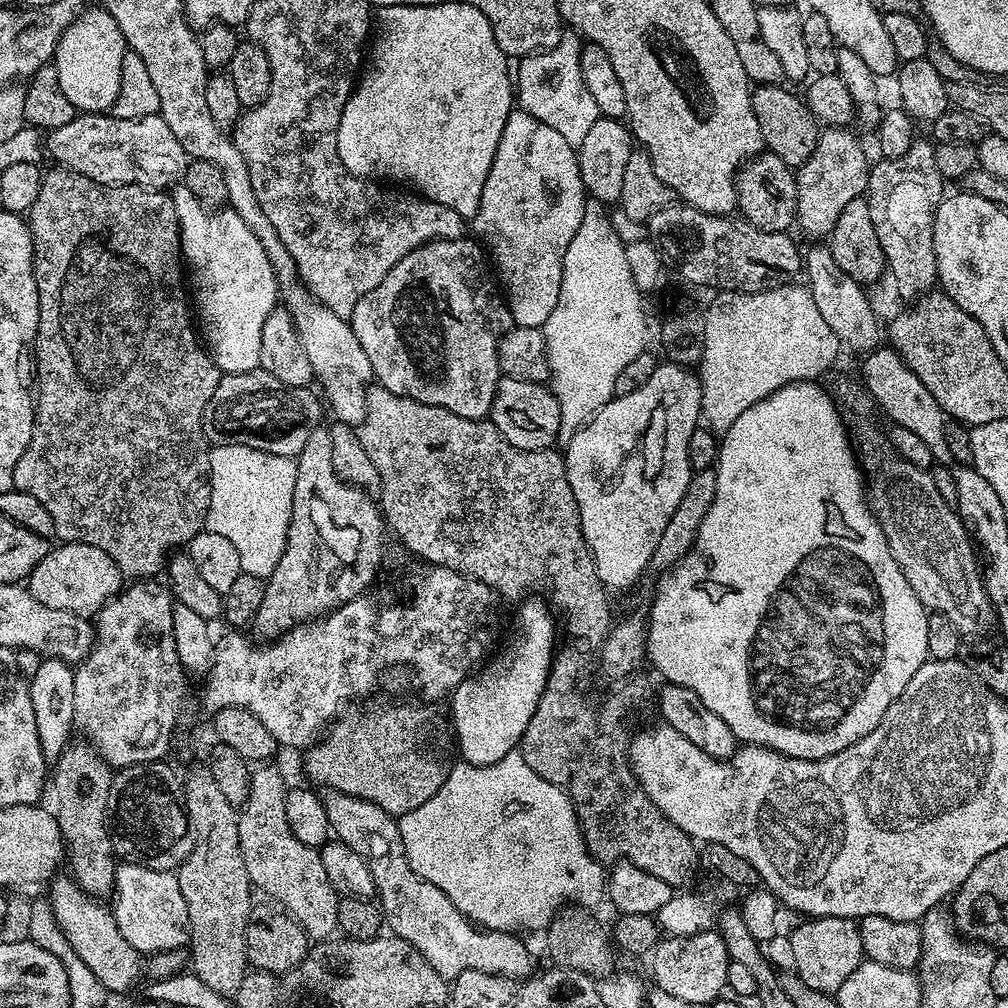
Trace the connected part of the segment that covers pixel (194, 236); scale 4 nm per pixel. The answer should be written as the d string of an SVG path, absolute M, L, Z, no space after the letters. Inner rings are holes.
M183 186L173 187L170 195L178 214L180 255L186 265L190 304L198 317L203 343L221 373L257 371L260 368L262 322L266 322L266 314L270 314L270 310L278 304L276 272L270 266L270 258L266 258L262 242L254 238L254 230L250 230L250 226L246 226L246 222L238 218L231 206L221 206L215 210L205 208L204 203Z

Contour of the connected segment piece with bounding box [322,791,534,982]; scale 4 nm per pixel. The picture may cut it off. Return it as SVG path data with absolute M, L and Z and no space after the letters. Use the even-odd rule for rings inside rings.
M325 791L322 799L328 826L334 833L335 839L350 846L350 850L354 850L354 854L358 854L362 862L370 866L370 878L376 887L375 899L384 914L387 931L410 942L410 946L414 946L414 950L418 950L418 954L422 954L422 958L426 958L426 962L430 962L430 966L434 966L434 970L438 970L438 974L442 974L444 980L449 982L455 980L458 974L462 974L462 970L482 970L482 974L498 974L513 978L528 978L533 975L532 952L516 937L519 935L511 931L493 932L473 924L468 917L459 912L454 902L450 902L450 898L446 898L446 894L442 894L442 890L438 890L438 886L414 874L404 849L397 817L374 806L374 802L366 802L350 794Z

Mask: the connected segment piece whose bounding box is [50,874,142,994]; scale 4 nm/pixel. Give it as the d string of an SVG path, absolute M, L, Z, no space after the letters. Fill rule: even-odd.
M60 874L51 881L52 912L63 928L72 950L82 958L86 966L102 982L109 994L128 992L142 976L142 954L122 938L122 930L118 930L116 917L111 911L103 908L99 899L93 898L79 888L76 881L67 875Z

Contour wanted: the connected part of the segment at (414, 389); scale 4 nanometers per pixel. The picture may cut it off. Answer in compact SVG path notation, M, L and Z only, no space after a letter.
M468 239L432 240L429 244L424 244L421 248L415 248L410 254L406 254L406 258L402 258L402 262L393 266L390 274L386 274L386 278L382 278L382 282L378 286L374 286L374 290L370 290L370 294L363 296L354 306L350 323L358 342L362 342L362 350L366 350L366 358L370 358L372 375L379 387L390 390L399 396L409 396L412 400L421 400L426 406L445 408L462 418L482 420L492 411L494 392L502 375L498 358L500 337L510 331L514 325L501 289L494 279L493 269L486 259L485 249L475 239L472 239L473 241Z

